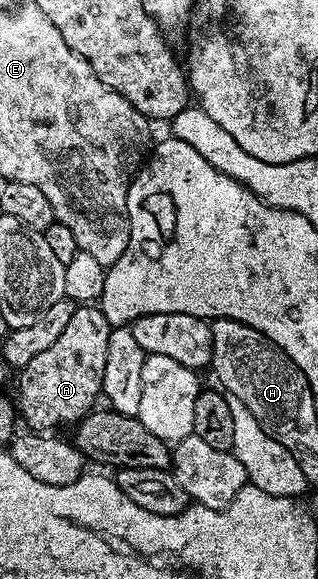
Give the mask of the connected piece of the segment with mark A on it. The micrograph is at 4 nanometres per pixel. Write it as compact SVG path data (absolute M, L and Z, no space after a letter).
M82 306L68 318L68 326L36 358L18 373L16 408L26 419L25 427L39 434L62 430L65 424L77 425L95 407L102 396L104 362L108 362L108 338L111 324L104 318L101 307Z

